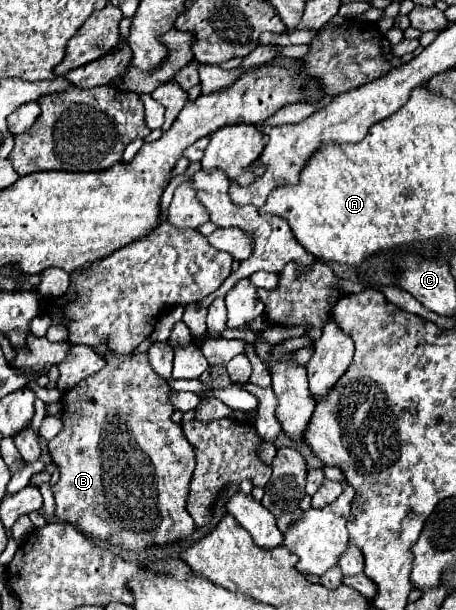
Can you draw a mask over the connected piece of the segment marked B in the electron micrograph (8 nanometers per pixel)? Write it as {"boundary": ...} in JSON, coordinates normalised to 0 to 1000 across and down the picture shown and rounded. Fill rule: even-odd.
{"boundary":[[[211,569],[206,575],[232,589],[232,598],[136,648],[140,700],[105,723],[110,746],[132,762],[132,789],[114,798],[123,848],[171,864],[202,884],[232,884],[285,903],[421,877],[425,854],[408,838],[408,815],[425,772],[425,739],[399,710],[399,697],[377,690],[382,667],[373,654],[311,654],[373,651],[377,638],[333,605],[325,579],[289,575],[285,582],[250,582],[232,569]]]}

